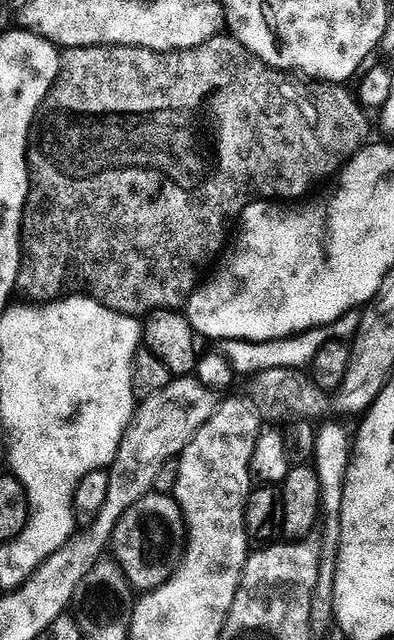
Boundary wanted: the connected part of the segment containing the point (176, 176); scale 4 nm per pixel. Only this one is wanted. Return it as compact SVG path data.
M217 36L189 50L147 50L137 46L65 49L56 83L36 113L32 134L28 138L28 199L24 205L20 271L16 280L19 297L21 294L24 297L21 299L32 304L52 304L65 296L87 296L91 301L130 318L147 316L156 310L187 307L189 296L205 277L204 269L223 252L224 241L227 238L229 241L234 223L247 206L255 202L280 204L285 200L303 199L313 193L311 190L319 182L335 179L346 163L369 145L368 114L359 101L356 103L352 99L348 88L317 81L315 94L307 81L296 83L291 80L296 81L285 71L267 66L231 36Z

